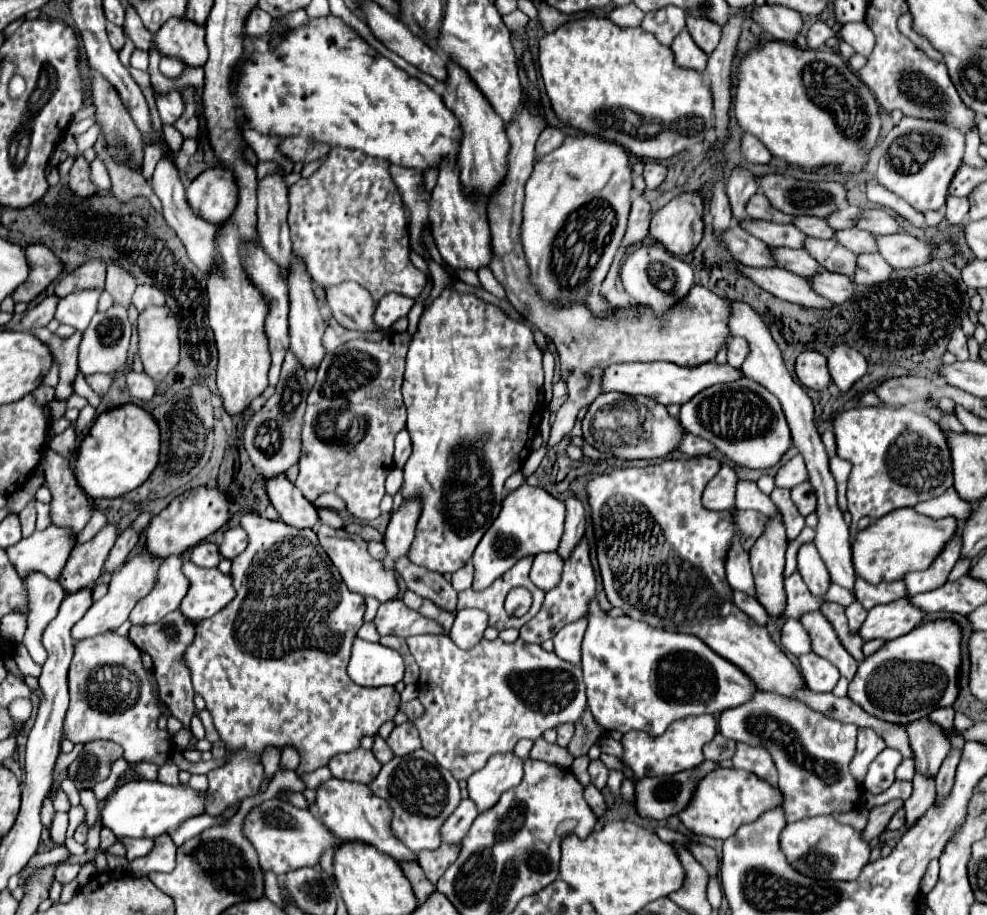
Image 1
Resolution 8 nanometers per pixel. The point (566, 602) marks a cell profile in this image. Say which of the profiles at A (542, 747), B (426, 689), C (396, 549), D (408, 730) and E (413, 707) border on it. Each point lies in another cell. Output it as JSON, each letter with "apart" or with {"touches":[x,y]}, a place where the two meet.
{"A":"apart","B":{"touches":[528,642]},"C":"apart","D":"apart","E":"apart"}

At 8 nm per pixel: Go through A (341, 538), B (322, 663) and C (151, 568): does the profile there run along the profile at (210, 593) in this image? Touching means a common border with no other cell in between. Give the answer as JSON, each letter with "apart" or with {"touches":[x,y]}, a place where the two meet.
{"A":"apart","B":{"touches":[225,606]},"C":"apart"}

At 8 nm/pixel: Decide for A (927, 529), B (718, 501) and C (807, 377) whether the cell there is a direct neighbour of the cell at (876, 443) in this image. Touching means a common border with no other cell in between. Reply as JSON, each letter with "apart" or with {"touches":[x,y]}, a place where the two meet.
{"A":{"touches":[892,511]},"B":"apart","C":"apart"}

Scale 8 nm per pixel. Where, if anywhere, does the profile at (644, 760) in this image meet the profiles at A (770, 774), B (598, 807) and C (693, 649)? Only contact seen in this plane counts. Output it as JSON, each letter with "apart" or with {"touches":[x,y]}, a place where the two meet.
{"A":"apart","B":"apart","C":{"touches":[669,724]}}

